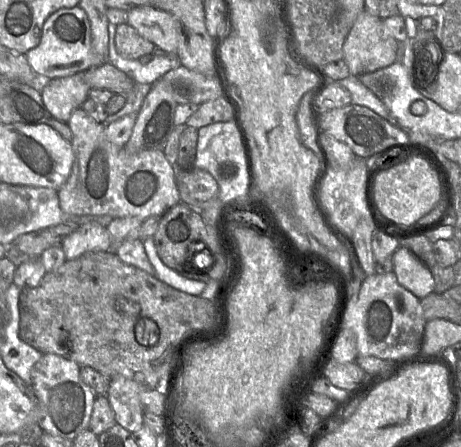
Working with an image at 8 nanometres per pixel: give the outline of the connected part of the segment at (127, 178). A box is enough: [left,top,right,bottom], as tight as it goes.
[58,107,181,221]

